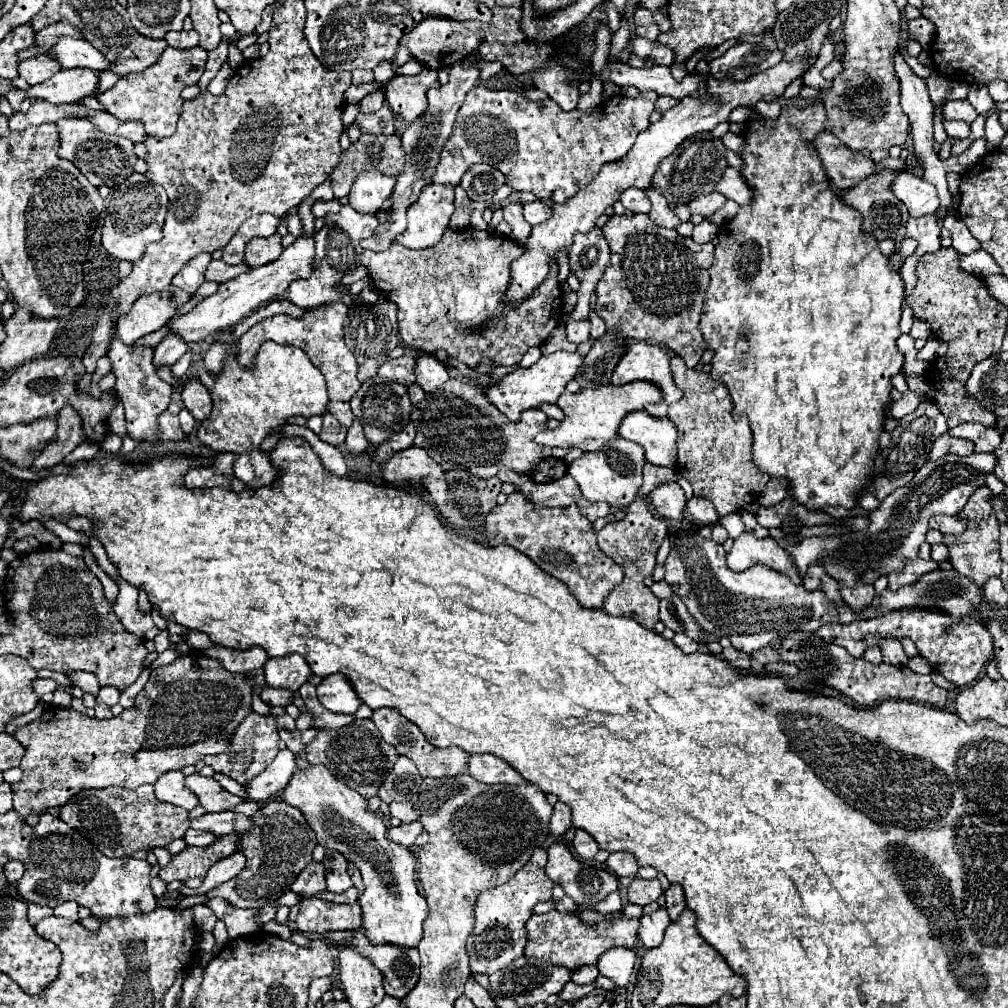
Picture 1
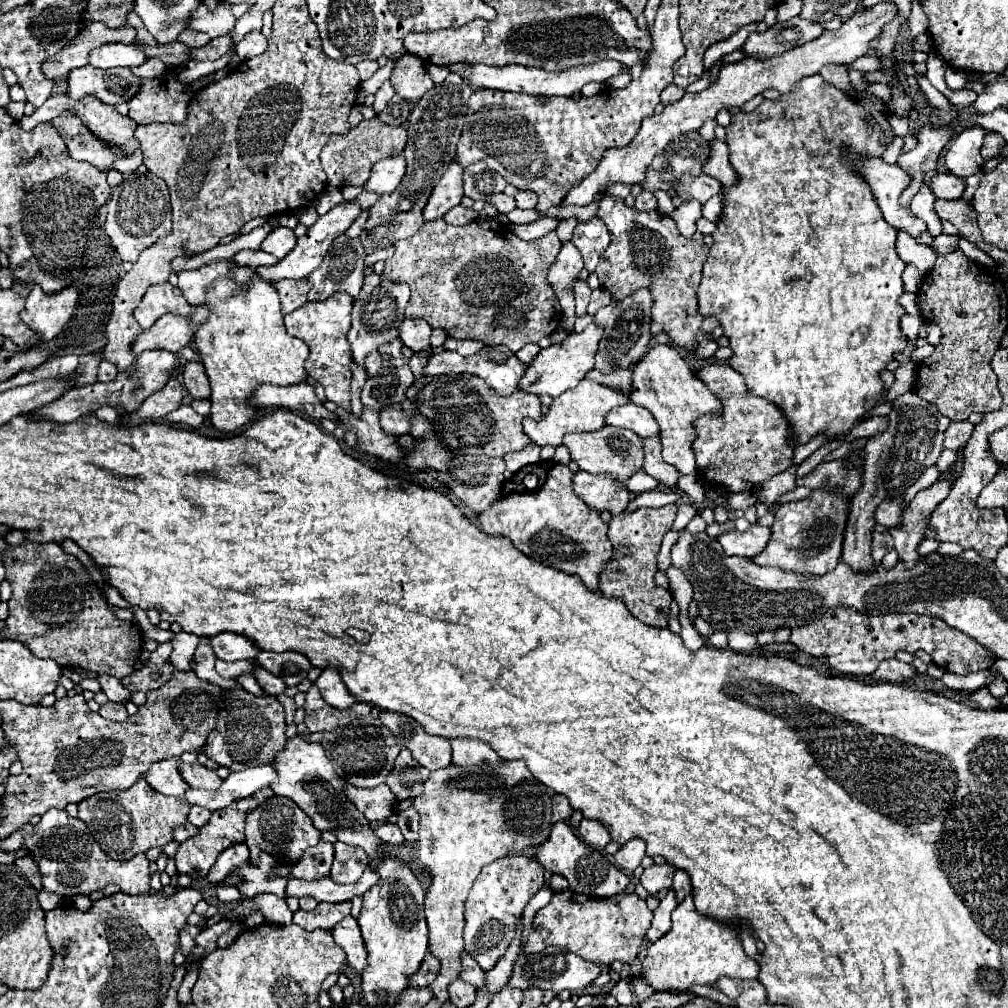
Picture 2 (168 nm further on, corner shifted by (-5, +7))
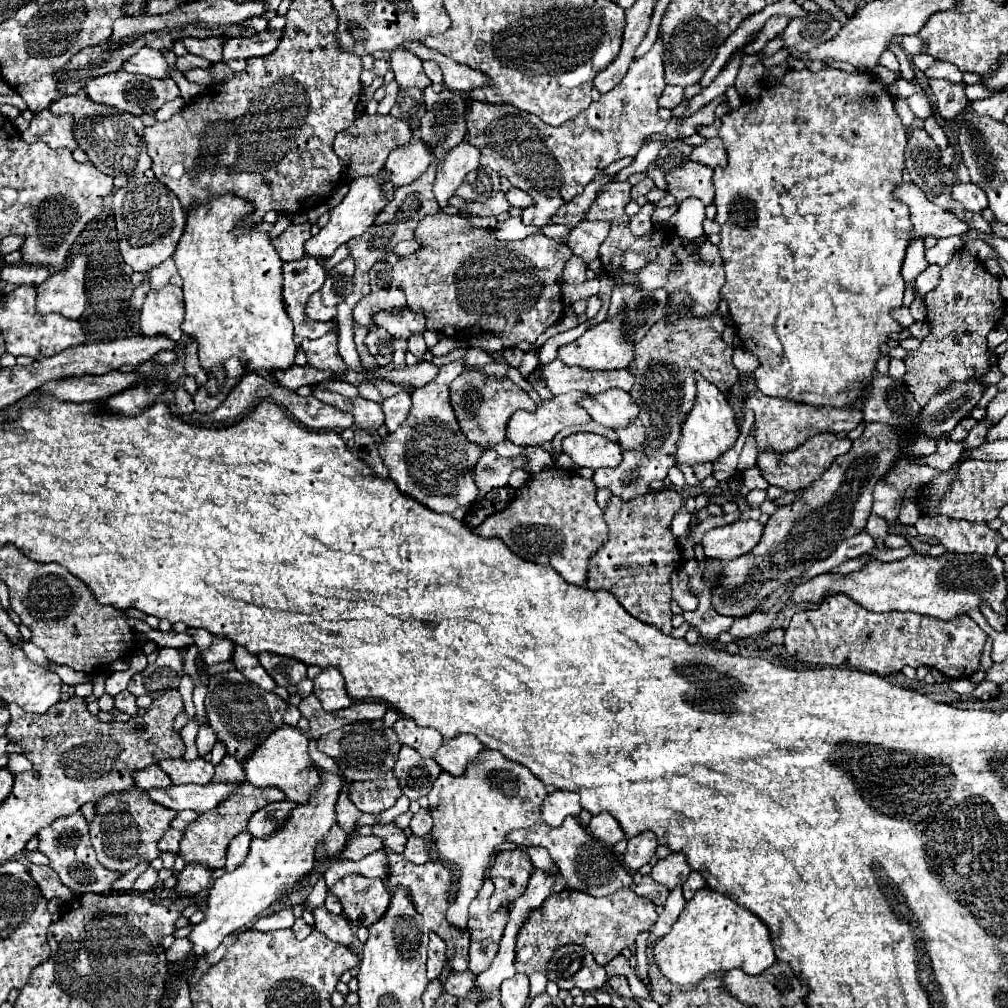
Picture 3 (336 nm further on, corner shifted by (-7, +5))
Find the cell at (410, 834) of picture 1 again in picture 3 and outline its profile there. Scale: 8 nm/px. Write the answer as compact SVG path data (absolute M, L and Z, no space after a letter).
M373 834L371 836L355 836L349 840L349 844L341 852L341 856L349 858L349 860L361 860L363 856L377 852L377 850L383 850L383 842L379 842L379 838L375 838Z

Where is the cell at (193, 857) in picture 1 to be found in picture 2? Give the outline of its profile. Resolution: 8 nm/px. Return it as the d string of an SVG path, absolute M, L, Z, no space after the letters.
M267 786L267 788L257 790L253 796L249 796L249 800L239 800L237 804L231 804L231 806L225 808L225 810L213 812L211 818L209 818L209 822L207 822L203 828L199 828L199 832L197 832L193 838L189 838L189 840L185 840L185 842L179 844L177 854L175 854L177 872L179 872L179 874L187 874L187 876L191 876L191 878L195 878L195 880L197 880L197 878L205 878L207 872L211 870L211 866L215 864L217 856L219 856L225 848L229 848L231 844L243 842L245 816L247 816L253 808L257 808L261 802L265 802L267 798L271 798L271 796L273 796L273 790Z

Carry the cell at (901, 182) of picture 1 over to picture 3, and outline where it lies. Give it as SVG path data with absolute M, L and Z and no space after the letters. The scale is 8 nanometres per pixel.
M957 182L951 188L951 196L953 200L957 200L959 204L965 206L965 210L969 212L981 212L983 208L987 208L987 196L983 194L983 190L979 186L975 186L973 182L961 184Z

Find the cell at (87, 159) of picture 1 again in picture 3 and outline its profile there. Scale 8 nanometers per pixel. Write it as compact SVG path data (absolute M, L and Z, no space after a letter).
M43 110L33 116L29 128L21 132L21 138L29 144L41 140L51 148L79 148L75 134L73 134L73 118L71 116L53 116L51 112Z

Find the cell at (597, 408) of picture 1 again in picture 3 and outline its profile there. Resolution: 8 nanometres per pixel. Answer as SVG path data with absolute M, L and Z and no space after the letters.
M561 394L561 396L553 396L551 400L545 400L543 404L539 404L539 408L535 412L525 412L525 410L517 410L509 424L507 424L507 438L513 444L519 446L543 446L547 442L553 440L553 436L557 432L561 432L563 428L569 426L583 426L591 420L591 416L587 414L587 410L583 410L583 406L579 404L581 398L585 398L587 394Z

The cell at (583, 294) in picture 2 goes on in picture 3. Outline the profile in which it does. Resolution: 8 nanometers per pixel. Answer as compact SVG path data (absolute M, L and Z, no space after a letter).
M571 256L567 266L563 268L563 282L567 286L579 286L587 280L585 272L587 272L587 266L583 264L583 260L579 256Z

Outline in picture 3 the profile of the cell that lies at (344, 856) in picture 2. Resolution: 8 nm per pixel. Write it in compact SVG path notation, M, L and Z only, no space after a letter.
M349 874L335 882L333 894L343 904L343 914L355 926L371 926L389 906L391 894L385 884L361 874Z

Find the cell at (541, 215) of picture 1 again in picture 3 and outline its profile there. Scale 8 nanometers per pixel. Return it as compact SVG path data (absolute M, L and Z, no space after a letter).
M511 188L507 194L507 200L509 200L509 204L511 206L517 206L517 208L527 208L527 206L531 206L531 196L527 196L523 190L519 190L519 188Z

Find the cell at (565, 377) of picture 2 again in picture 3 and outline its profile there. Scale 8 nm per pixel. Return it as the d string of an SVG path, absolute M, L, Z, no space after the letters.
M621 316L605 320L605 322L589 328L581 338L561 346L559 348L559 360L565 362L565 366L577 366L577 368L583 368L583 370L593 370L593 372L627 368L633 360L633 344L623 338L621 320L623 320Z

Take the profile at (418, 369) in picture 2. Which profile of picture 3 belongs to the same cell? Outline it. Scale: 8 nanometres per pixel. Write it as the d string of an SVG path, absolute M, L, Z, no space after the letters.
M417 334L417 336L411 336L411 340L409 340L409 350L417 356L417 360L425 360L425 352L427 352L427 346L425 346L425 340L423 340L423 336L421 334Z

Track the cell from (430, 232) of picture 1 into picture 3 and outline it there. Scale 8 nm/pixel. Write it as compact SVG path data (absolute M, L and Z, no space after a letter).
M465 140L445 154L445 158L437 164L437 178L433 184L439 210L445 210L451 206L449 200L455 196L467 172L475 170L477 166L479 166L479 150Z

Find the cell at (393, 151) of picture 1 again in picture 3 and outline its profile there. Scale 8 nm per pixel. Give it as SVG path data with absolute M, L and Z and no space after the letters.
M363 114L357 118L357 122L353 122L353 126L349 126L347 130L339 132L335 136L335 142L333 142L333 150L335 154L339 156L341 160L341 182L349 184L353 182L355 178L361 178L361 176L375 176L381 172L389 152L393 148L399 148L399 146L405 146L409 140L411 140L413 132L409 128L409 124L401 118L391 118L391 116L379 116L379 114Z

